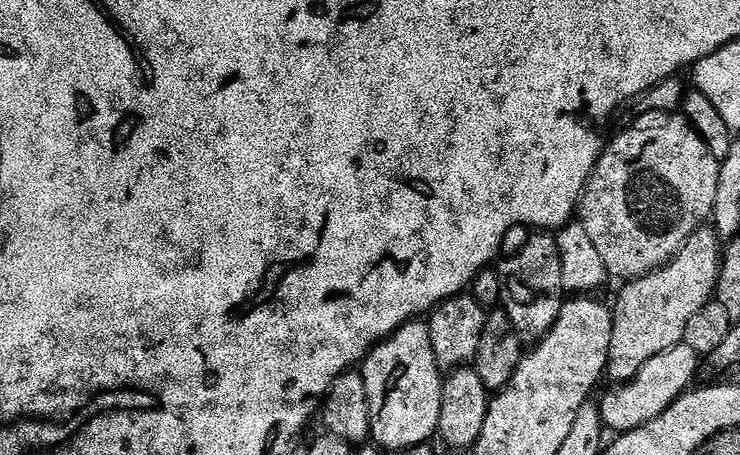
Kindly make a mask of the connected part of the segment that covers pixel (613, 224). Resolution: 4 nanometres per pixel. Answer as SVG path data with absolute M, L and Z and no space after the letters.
M651 112L636 116L633 121L625 132L607 141L578 205L582 230L594 242L594 250L598 250L609 277L617 276L620 282L650 274L678 254L683 244L711 217L720 173L720 161L710 154L710 146L706 146L687 116L680 112Z

